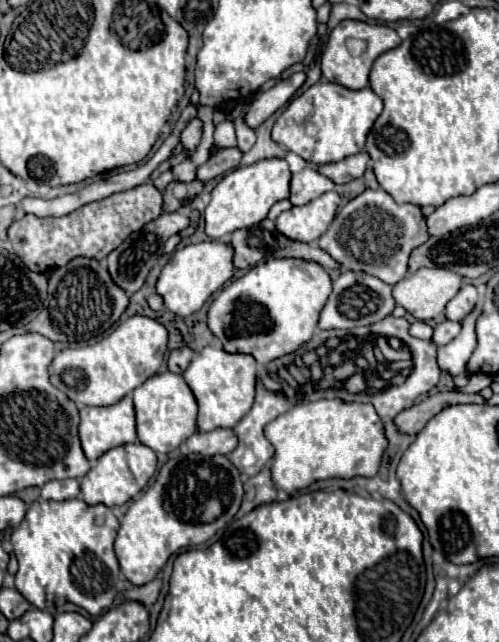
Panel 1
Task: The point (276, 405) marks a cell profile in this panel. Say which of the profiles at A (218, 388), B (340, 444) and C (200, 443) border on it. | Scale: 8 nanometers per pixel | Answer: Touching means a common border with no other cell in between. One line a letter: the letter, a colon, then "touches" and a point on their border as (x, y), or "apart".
A: touches (250, 408)
B: touches (268, 438)
C: touches (237, 443)

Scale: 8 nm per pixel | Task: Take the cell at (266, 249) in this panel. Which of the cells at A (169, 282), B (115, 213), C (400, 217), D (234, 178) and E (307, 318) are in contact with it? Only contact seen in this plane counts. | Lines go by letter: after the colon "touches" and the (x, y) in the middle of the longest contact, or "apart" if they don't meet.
A: touches (233, 255)
B: apart
C: touches (328, 254)
D: touches (247, 228)
E: touches (282, 257)

